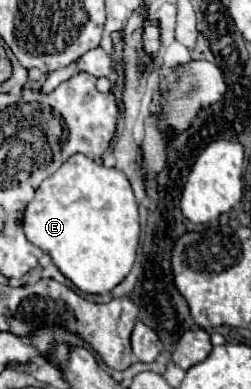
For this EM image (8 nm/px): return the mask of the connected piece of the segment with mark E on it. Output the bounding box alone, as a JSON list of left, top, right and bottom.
[23,154,139,294]

